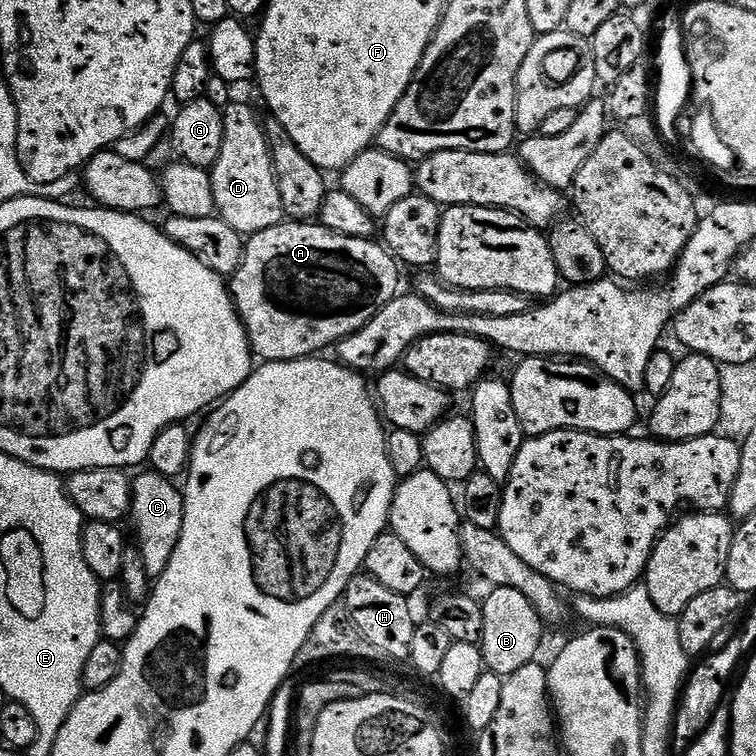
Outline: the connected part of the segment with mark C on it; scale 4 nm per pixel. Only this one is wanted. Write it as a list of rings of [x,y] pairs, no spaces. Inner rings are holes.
[[[140,470],[144,472],[140,472],[137,474],[137,476],[133,475],[131,477],[132,482],[132,501],[130,502],[128,506],[128,513],[127,513],[127,519],[130,521],[132,519],[132,532],[130,528],[130,536],[131,539],[134,541],[135,546],[138,548],[138,550],[141,551],[142,554],[142,566],[146,566],[146,574],[149,578],[155,578],[162,574],[162,570],[166,570],[166,562],[170,562],[170,554],[174,554],[174,546],[178,542],[178,538],[180,537],[180,531],[182,530],[182,518],[184,517],[184,494],[183,491],[179,487],[176,488],[171,479],[167,476],[159,476],[157,472],[151,471],[151,470]]]

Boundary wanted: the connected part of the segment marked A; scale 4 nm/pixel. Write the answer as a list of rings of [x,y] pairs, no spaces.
[[[283,219],[274,226],[266,226],[266,230],[258,230],[251,233],[244,240],[244,253],[240,259],[240,264],[230,273],[230,291],[232,294],[232,305],[236,308],[240,320],[244,324],[244,333],[248,335],[248,347],[261,361],[269,360],[297,360],[300,356],[311,356],[319,353],[320,348],[335,345],[337,340],[341,340],[346,334],[361,328],[386,302],[390,302],[392,296],[397,295],[400,284],[400,272],[398,261],[379,239],[363,236],[354,238],[350,234],[338,234],[330,230],[324,224],[319,222],[309,222],[307,220]]]

